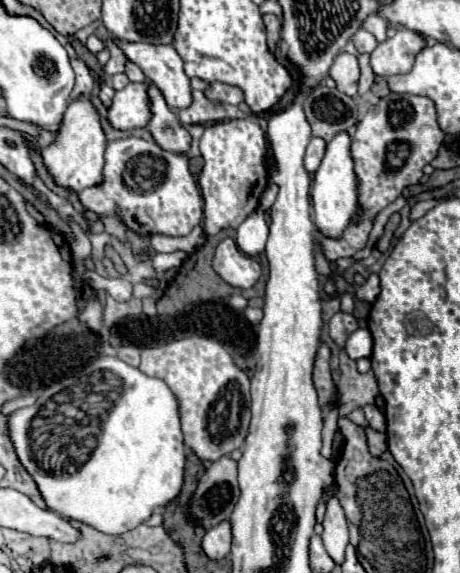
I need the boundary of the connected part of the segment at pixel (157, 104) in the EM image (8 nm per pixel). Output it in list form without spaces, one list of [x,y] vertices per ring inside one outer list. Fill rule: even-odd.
[[[132,62],[126,64],[126,76],[130,78],[130,82],[142,82],[148,86],[146,90],[148,90],[148,100],[150,100],[150,110],[152,110],[148,132],[154,138],[154,142],[162,150],[168,150],[168,152],[176,152],[176,154],[188,152],[192,144],[192,136],[180,122],[178,114],[166,104],[162,92]]]

